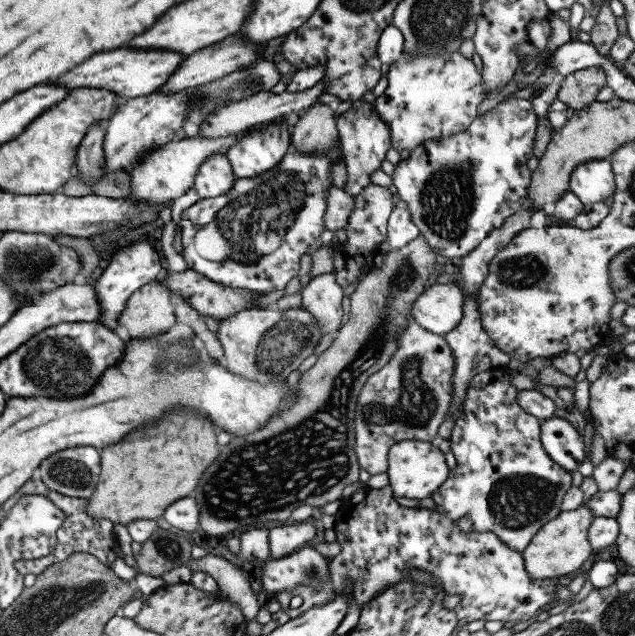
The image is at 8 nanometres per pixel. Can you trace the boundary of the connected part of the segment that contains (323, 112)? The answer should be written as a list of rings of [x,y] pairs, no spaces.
[[[318,102],[298,116],[291,132],[291,150],[300,153],[326,151],[331,147],[339,150],[339,131],[335,125],[334,105]]]

